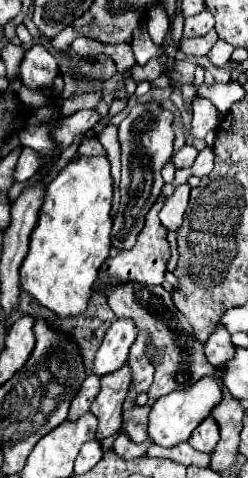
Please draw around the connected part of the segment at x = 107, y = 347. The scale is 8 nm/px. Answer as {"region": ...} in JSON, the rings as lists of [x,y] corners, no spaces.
{"region":[[[128,317],[116,319],[116,323],[112,323],[112,327],[108,329],[100,349],[96,351],[94,373],[104,375],[120,369],[120,365],[124,365],[128,359],[128,349],[136,339],[136,333],[138,329],[134,321],[130,321]]]}

